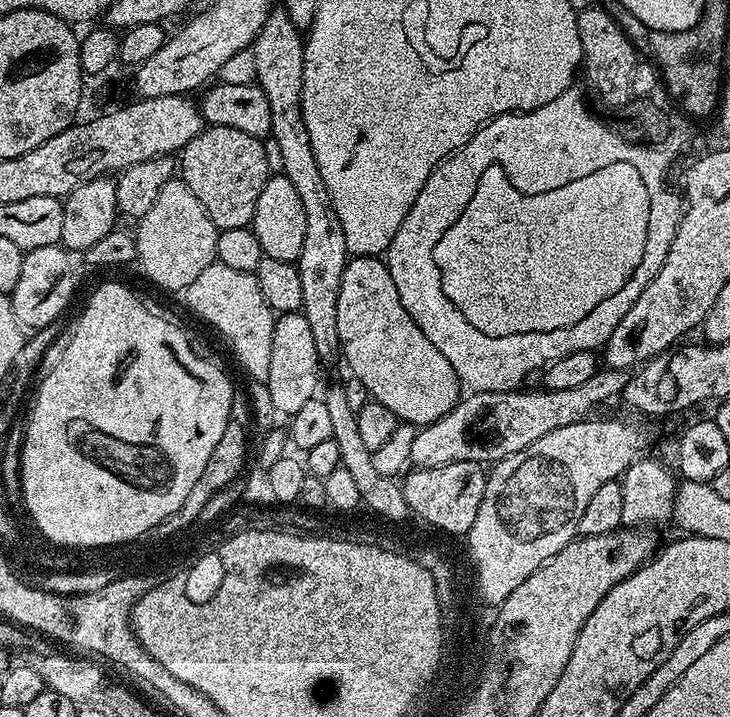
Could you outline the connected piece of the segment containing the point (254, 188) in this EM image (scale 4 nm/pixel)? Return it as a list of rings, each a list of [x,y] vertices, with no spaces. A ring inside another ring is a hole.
[[[214,124],[190,138],[190,142],[180,149],[179,179],[184,181],[194,198],[202,202],[216,229],[234,226],[247,228],[251,225],[262,186],[266,186],[270,175],[264,145],[265,141],[259,136],[242,134],[242,130],[230,130],[230,126]]]

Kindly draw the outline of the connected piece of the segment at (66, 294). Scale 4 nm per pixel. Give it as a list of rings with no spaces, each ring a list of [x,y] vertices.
[[[60,244],[38,246],[24,253],[22,275],[10,295],[14,302],[14,314],[18,314],[18,322],[22,322],[25,329],[37,330],[59,321],[64,307],[71,302],[76,292],[76,272],[72,269],[71,259],[73,257],[68,249]]]

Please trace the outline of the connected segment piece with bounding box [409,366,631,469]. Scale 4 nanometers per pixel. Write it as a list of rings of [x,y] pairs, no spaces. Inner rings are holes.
[[[603,367],[569,390],[540,392],[472,392],[447,412],[438,422],[423,425],[416,433],[410,448],[409,463],[415,468],[434,469],[458,461],[493,464],[503,457],[525,449],[560,426],[573,425],[587,419],[593,406],[614,397],[621,397],[631,371],[624,368]]]

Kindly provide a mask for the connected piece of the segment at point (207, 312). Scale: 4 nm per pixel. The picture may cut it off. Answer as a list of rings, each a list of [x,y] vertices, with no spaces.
[[[214,262],[190,282],[190,286],[184,289],[182,299],[188,303],[188,308],[196,316],[201,316],[226,343],[232,347],[232,352],[236,355],[238,363],[244,367],[244,372],[253,381],[267,381],[270,374],[270,342],[274,342],[274,326],[276,316],[272,308],[262,298],[262,289],[258,287],[258,278],[255,272],[246,270],[234,270],[230,266],[222,266]]]

